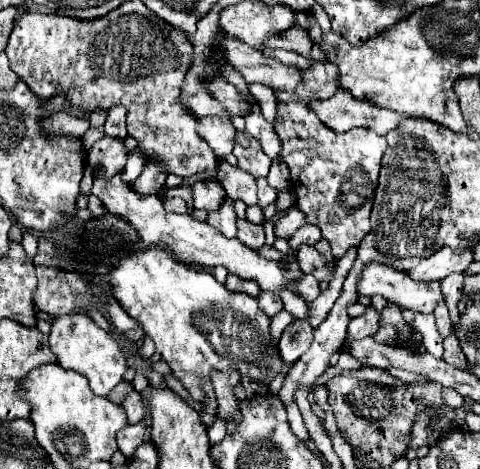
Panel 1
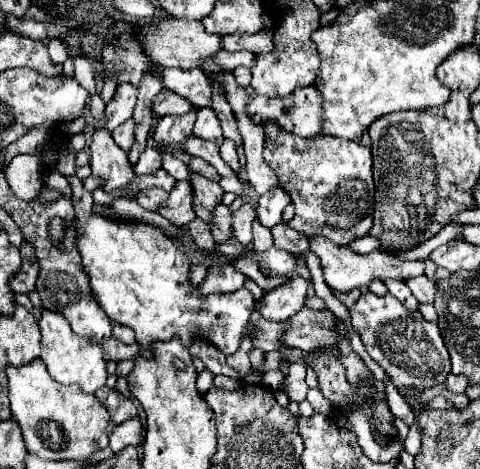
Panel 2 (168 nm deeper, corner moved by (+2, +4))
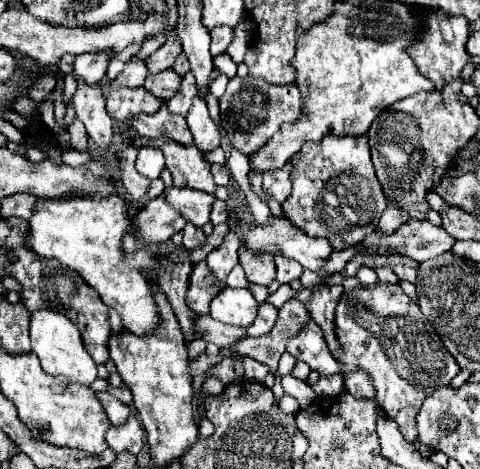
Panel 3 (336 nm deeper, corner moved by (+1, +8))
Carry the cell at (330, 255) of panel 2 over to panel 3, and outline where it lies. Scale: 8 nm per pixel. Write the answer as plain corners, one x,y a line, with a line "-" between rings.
271,218
267,224
253,226
247,232
247,236
245,236
245,246
255,256
259,256
259,254
277,256
277,252
281,252
281,256
291,258
291,260
297,260
303,268
309,268
309,270
323,268
327,264
327,256
331,254
329,240
325,240
325,238
311,238
305,232
299,232
297,228
293,228
291,222
285,220
285,218

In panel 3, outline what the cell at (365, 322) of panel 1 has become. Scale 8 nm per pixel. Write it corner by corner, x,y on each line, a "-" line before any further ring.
379,282
373,286
357,286
353,292
341,296
337,302
335,332
341,348
333,352
333,356
341,362
341,376
355,370
367,372
375,388
377,404
397,422
405,440
415,442
415,416
423,400
437,388
447,386
459,372
459,364
449,354
431,322
397,284

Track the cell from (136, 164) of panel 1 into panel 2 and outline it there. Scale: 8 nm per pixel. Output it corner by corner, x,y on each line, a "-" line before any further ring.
146,148
146,150
140,154
138,162
134,164
134,172
136,172
138,176
142,176
142,174
152,174
152,172
156,172
160,166
162,166
162,154
156,152
154,148

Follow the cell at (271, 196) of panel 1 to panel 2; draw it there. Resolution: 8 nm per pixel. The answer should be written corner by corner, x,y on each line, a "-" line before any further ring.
244,204
238,212
234,212
234,230
236,230
236,240
244,246
252,242
252,220
256,218
254,204

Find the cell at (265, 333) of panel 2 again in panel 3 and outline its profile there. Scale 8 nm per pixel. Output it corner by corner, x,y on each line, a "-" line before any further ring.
197,316
197,332
201,332
201,336
197,336
197,340
213,342
219,348
229,348
235,340
245,336
245,328
221,324
221,322
213,320
211,316

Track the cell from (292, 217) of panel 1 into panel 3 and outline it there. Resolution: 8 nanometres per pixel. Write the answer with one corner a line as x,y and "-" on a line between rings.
289,162
281,170
265,174
263,176
263,190
265,190
265,194
273,196
277,202
283,202
285,198
289,198
289,192
291,192
289,174
291,174
291,164

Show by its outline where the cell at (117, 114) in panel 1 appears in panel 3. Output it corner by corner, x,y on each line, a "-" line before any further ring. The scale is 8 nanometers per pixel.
131,60
125,64
125,70
123,74
113,80
111,84
111,90
117,90
121,86
129,86
129,88
137,88
137,86
143,86
143,80
147,76
147,68
145,68
145,60

